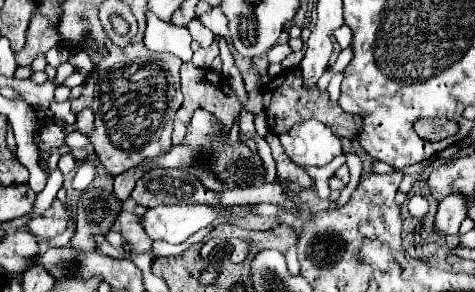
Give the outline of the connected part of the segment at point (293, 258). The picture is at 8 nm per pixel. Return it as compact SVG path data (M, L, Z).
M298 243L290 248L290 250L285 255L288 272L292 275L298 275L300 273L300 262L297 255L297 246Z

